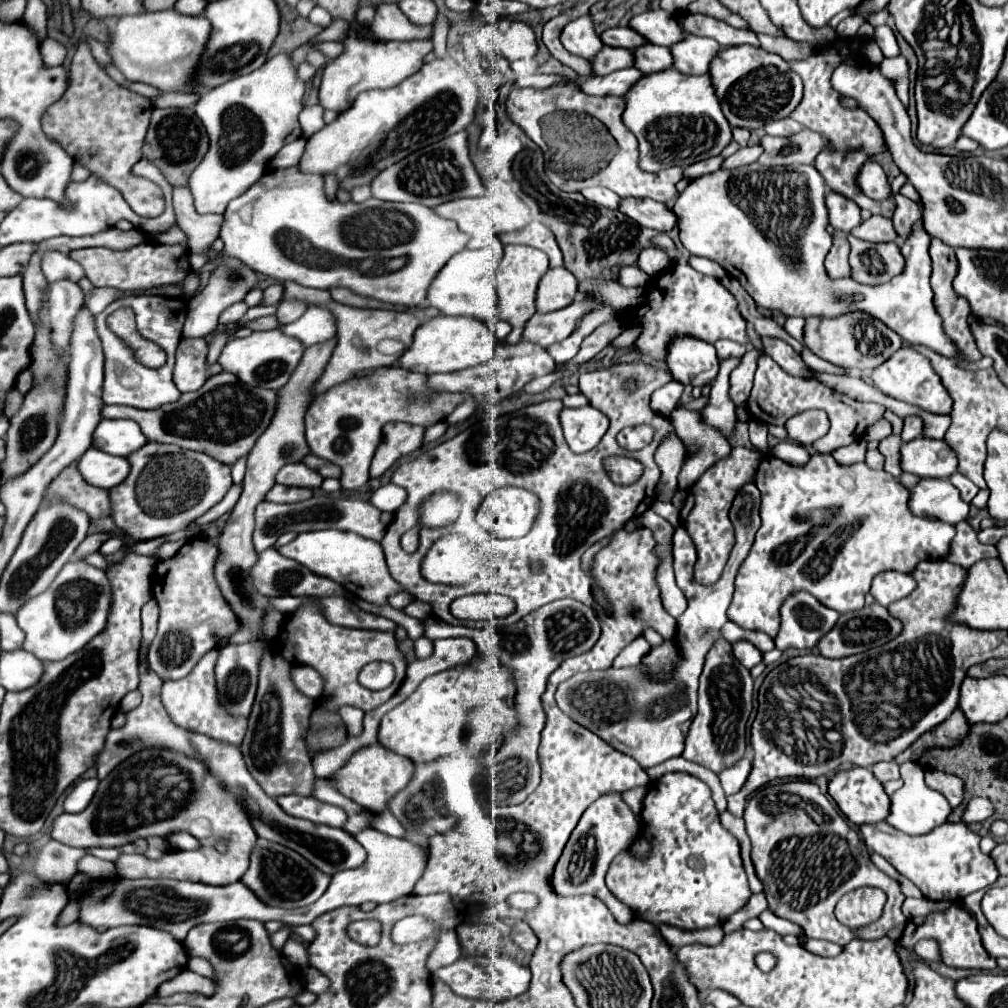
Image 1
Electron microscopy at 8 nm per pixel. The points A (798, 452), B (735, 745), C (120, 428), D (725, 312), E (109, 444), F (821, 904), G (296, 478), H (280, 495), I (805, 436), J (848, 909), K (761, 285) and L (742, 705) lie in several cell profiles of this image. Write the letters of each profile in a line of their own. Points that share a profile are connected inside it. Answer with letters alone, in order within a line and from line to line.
A
B L
C E
D
F
G
H
I
J
K

